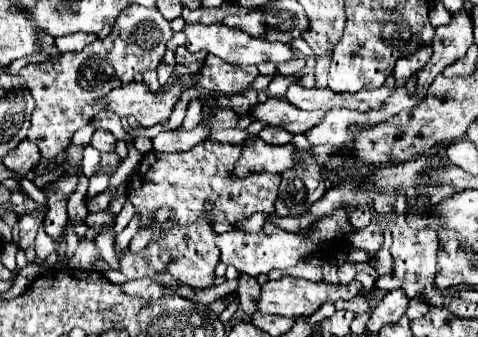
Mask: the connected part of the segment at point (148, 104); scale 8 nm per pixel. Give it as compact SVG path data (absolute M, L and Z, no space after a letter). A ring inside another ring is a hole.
M183 77L165 97L157 97L147 91L143 83L129 83L113 89L107 97L103 97L105 111L119 115L121 119L135 117L141 127L151 127L167 121L175 103L179 101L183 87L193 87L195 77Z

